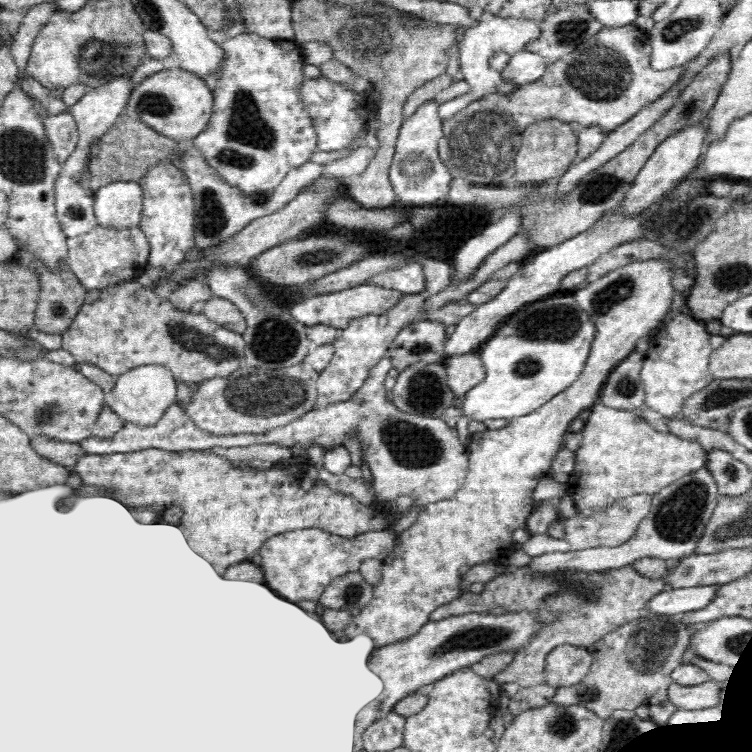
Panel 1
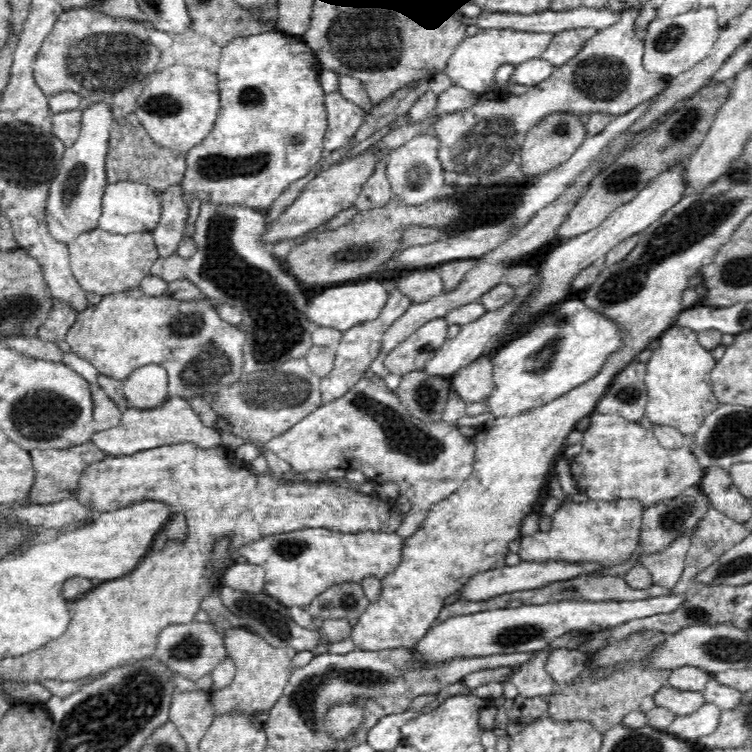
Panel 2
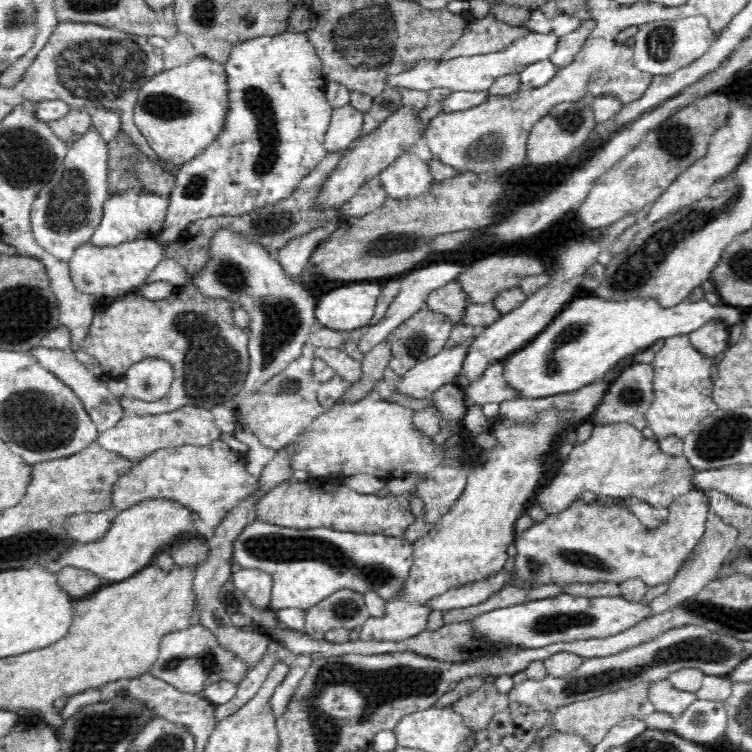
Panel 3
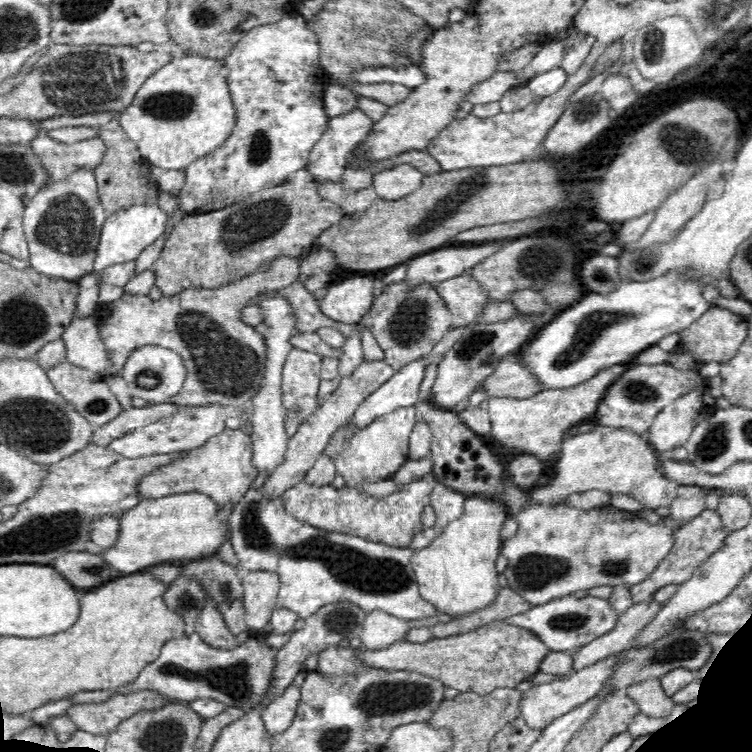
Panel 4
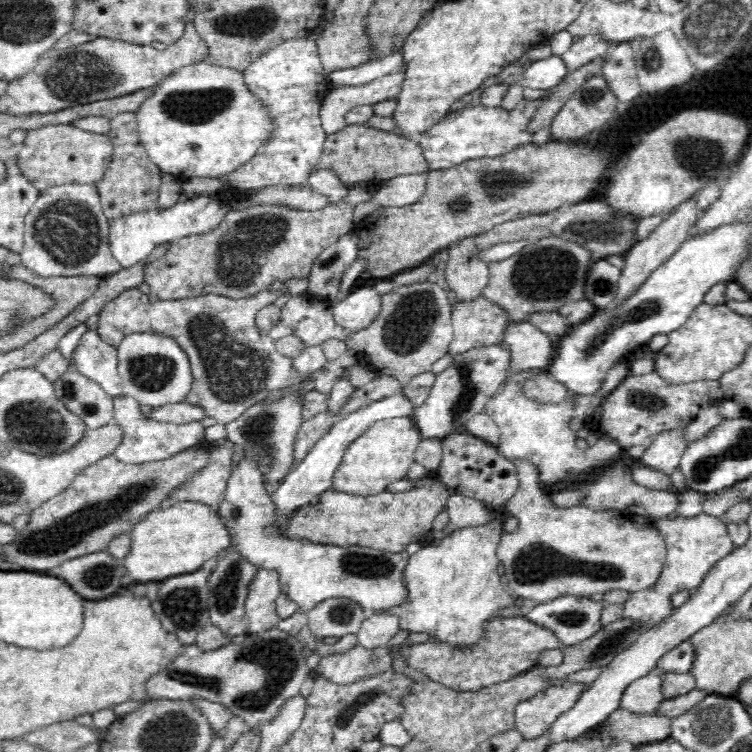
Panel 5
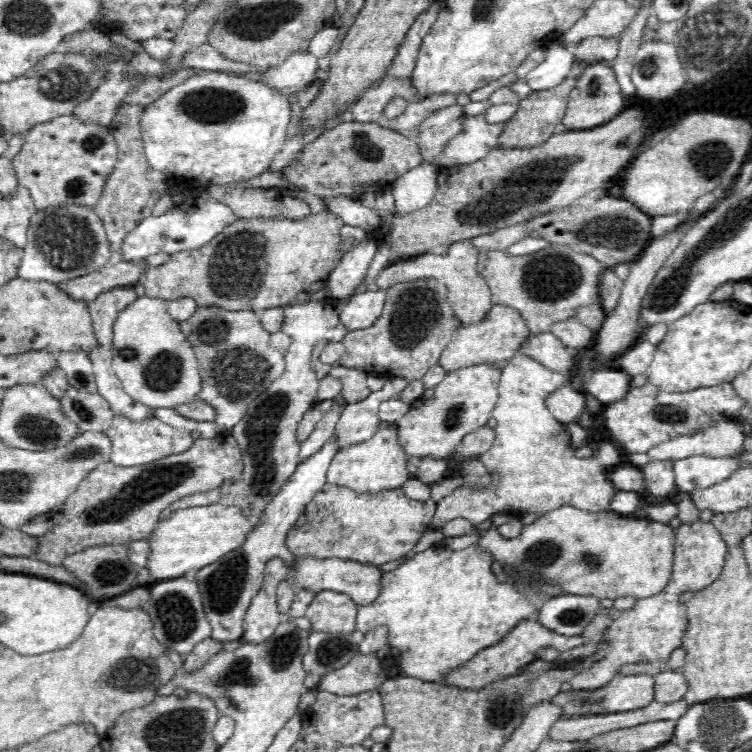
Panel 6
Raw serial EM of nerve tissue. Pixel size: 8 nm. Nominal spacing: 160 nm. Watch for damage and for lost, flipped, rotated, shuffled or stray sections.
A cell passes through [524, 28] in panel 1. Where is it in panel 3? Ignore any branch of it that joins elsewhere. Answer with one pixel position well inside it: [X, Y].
[463, 73]

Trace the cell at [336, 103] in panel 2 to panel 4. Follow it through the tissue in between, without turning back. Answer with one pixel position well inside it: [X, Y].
[327, 162]

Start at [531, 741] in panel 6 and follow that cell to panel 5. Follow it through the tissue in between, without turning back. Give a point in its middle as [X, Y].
[533, 717]

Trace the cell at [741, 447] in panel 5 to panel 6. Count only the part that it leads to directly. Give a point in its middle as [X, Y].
[694, 473]

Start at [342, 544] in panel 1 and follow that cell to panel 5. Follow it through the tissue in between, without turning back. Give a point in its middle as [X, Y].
[309, 572]

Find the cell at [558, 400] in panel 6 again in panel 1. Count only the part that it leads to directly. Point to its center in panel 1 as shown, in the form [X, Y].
[463, 371]

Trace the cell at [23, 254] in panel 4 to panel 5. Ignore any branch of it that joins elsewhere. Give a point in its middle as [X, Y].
[0, 209]

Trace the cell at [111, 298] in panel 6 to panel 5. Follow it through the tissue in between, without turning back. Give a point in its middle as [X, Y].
[234, 364]

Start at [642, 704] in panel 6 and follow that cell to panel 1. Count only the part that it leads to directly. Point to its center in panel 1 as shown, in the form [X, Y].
[704, 696]

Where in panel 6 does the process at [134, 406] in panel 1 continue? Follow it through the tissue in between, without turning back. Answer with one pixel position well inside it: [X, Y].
[155, 364]

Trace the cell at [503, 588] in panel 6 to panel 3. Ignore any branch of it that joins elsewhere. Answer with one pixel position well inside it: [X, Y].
[469, 543]

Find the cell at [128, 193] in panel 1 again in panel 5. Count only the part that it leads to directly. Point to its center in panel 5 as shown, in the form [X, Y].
[132, 238]

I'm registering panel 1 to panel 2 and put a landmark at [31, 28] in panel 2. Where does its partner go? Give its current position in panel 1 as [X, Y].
[29, 30]

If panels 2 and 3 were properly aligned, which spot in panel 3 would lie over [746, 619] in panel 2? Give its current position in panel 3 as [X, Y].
[748, 616]

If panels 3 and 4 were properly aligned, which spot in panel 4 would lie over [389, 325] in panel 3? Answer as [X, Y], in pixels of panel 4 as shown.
[386, 315]

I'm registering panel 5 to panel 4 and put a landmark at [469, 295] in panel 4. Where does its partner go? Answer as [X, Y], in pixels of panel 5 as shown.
[469, 306]

